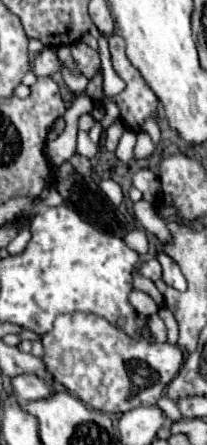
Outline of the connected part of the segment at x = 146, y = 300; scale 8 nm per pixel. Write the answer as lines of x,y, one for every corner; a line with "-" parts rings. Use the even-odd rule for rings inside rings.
134,288
129,293
129,301
138,313
147,317
156,314
159,310
159,307
149,295

